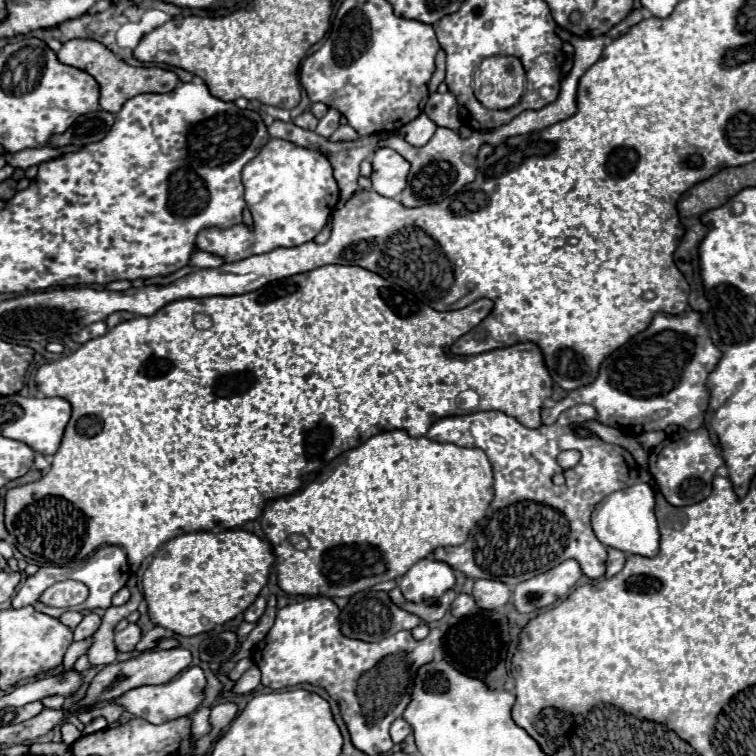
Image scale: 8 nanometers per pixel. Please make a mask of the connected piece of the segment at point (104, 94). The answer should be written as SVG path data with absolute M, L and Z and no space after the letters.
M72 39L64 43L58 51L58 61L90 73L98 81L100 107L108 113L118 113L128 97L136 97L140 93L170 93L179 82L176 73L164 71L160 67L130 67L128 63L120 61L112 51L108 51L102 43L92 39Z

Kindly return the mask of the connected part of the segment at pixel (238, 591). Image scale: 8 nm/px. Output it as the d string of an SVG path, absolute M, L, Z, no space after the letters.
M198 531L184 533L164 543L150 567L144 571L142 587L148 601L148 615L154 625L178 635L192 637L208 633L244 613L268 583L276 555L260 537L242 531Z

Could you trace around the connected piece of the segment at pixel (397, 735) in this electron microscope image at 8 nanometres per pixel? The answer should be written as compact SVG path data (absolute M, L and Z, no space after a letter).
M400 717L400 719L396 719L394 723L392 723L392 727L390 727L390 735L392 735L392 741L394 743L402 743L408 735L410 735L410 725Z

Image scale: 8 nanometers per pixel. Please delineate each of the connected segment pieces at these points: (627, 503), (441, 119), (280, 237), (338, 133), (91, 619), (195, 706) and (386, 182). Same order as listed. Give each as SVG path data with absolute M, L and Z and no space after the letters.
M636 483L622 491L614 491L608 495L592 513L592 529L598 541L606 547L620 549L626 555L642 555L642 557L656 557L660 551L660 533L654 515L654 489L648 483Z
M432 93L424 113L428 113L428 117L432 117L432 121L438 127L446 127L446 129L460 129L462 121L458 115L458 103L456 103L456 95L454 93Z
M270 139L260 149L260 153L242 169L242 183L254 225L248 227L240 223L230 229L206 227L196 237L196 249L222 257L226 263L312 241L322 231L330 211L340 199L328 159L318 151L296 147L282 139Z
M340 125L334 133L332 133L332 141L352 141L352 139L358 139L360 135L350 127L350 125Z
M86 613L84 619L82 619L82 623L74 629L74 639L80 641L80 639L84 639L84 637L94 635L100 625L102 625L102 619L100 619L96 613Z
M190 667L182 675L172 679L170 683L136 687L136 689L128 691L126 695L122 695L120 699L116 699L116 703L124 705L130 713L134 713L136 717L142 717L150 723L166 723L166 721L172 721L178 717L188 717L194 711L198 711L204 701L204 689L206 689L204 671L200 667Z
M388 147L379 148L372 155L372 187L384 197L398 197L406 187L408 161Z

